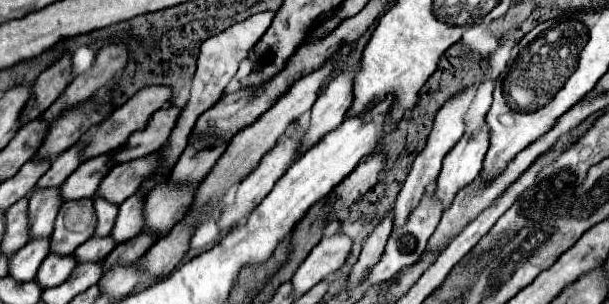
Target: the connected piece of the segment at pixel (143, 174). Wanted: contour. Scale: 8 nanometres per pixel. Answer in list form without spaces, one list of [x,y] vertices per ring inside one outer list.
[[[157,154],[153,156],[145,156],[141,160],[133,160],[133,162],[125,162],[125,164],[117,164],[115,168],[109,170],[109,174],[101,180],[97,194],[93,196],[93,200],[105,198],[111,204],[123,204],[129,196],[133,196],[139,188],[139,184],[151,176],[151,172],[157,168]]]

